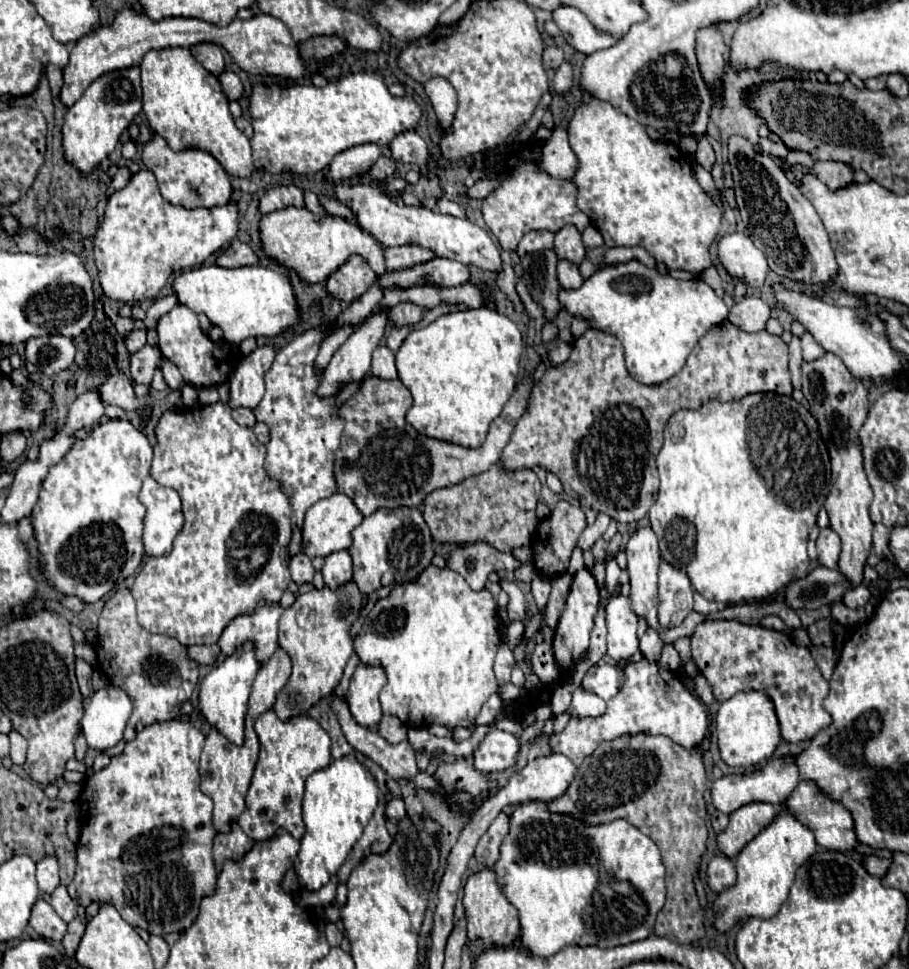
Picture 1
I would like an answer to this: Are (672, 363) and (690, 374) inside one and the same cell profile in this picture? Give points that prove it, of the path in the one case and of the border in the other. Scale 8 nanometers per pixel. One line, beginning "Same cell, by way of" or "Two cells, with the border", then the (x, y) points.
Two cells, with the border (655, 385), (664, 383), (667, 379), (673, 378), (673, 375), (679, 373), (685, 366), (689, 353), (697, 346)

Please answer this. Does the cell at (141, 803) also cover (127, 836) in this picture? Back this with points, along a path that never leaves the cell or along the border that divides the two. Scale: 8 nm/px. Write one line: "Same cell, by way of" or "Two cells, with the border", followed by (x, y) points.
Same cell, by way of (131, 833)

